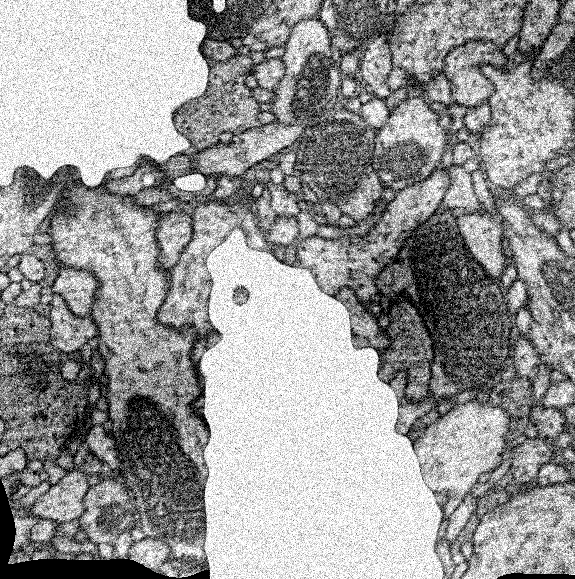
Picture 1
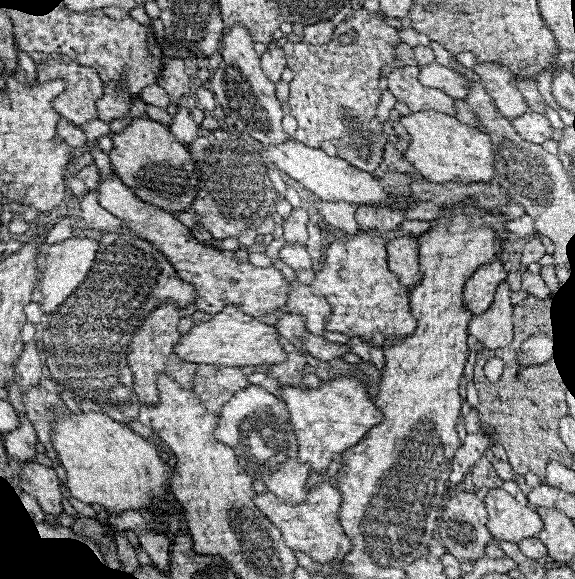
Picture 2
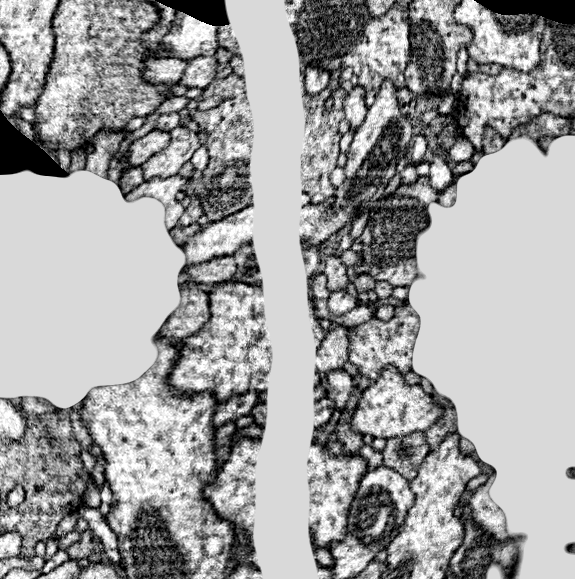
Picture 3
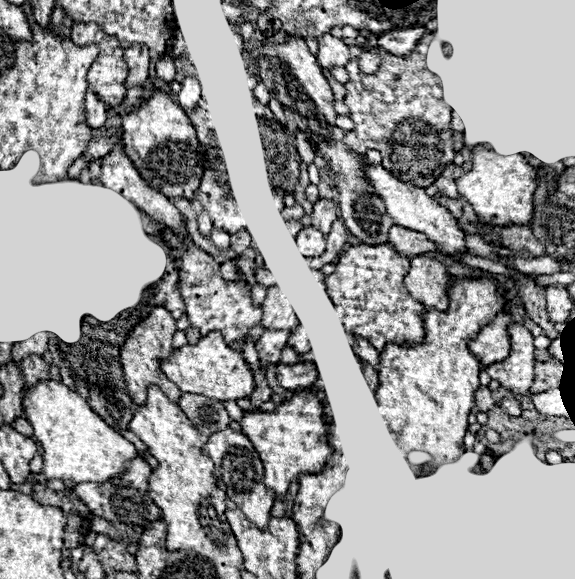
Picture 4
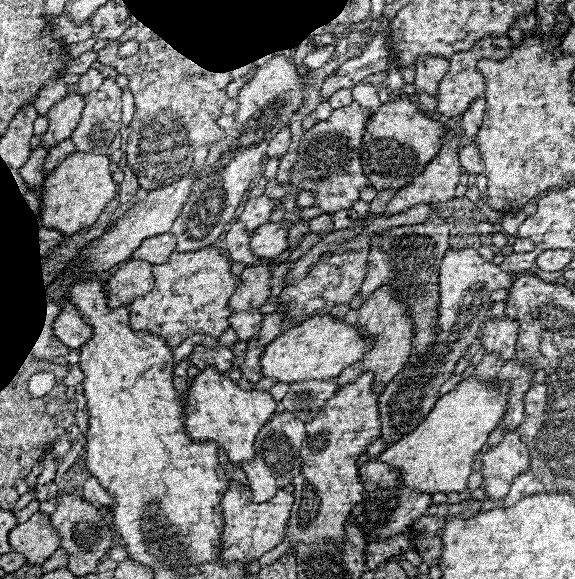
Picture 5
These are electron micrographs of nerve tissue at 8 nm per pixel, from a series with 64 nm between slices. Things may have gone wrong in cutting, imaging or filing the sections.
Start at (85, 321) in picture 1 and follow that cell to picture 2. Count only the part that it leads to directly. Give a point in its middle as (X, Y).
(494, 328)

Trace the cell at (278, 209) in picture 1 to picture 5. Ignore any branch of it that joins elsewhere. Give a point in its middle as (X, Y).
(256, 211)

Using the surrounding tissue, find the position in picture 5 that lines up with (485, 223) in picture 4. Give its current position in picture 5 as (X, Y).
(89, 227)

